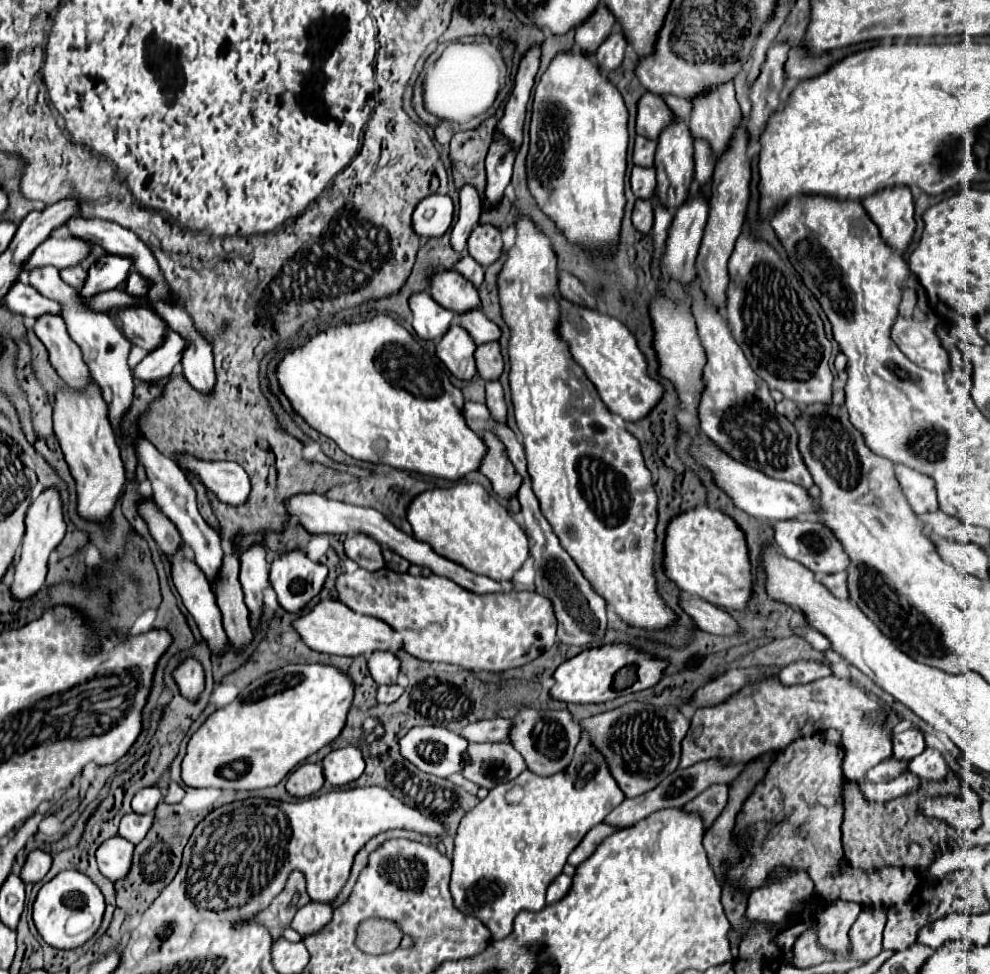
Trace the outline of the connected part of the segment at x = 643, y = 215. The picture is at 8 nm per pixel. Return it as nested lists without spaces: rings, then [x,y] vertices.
[[[637,200],[635,202],[633,226],[643,234],[651,232],[651,226],[653,226],[653,202],[651,200]]]

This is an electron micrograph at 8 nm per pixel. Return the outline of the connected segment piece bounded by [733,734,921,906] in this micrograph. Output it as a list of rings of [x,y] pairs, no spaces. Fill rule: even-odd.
[[[811,734],[797,738],[791,742],[785,750],[777,754],[777,760],[769,768],[767,776],[763,782],[759,782],[757,790],[753,796],[749,796],[749,802],[745,802],[743,810],[739,812],[737,818],[737,830],[745,828],[751,832],[749,836],[749,854],[745,854],[745,862],[741,866],[733,866],[733,882],[741,882],[747,890],[755,890],[765,884],[769,872],[775,866],[789,866],[793,870],[805,870],[809,872],[811,880],[815,882],[817,894],[823,896],[825,900],[849,900],[857,902],[861,906],[895,906],[901,902],[907,902],[909,896],[915,892],[919,886],[921,878],[913,870],[901,870],[901,868],[889,868],[889,870],[879,870],[879,872],[863,872],[863,870],[853,870],[843,854],[841,846],[841,820],[843,820],[843,784],[845,776],[841,770],[845,750],[829,740],[823,738],[823,734]],[[845,866],[845,874],[839,878],[833,878],[833,872],[837,868]]]

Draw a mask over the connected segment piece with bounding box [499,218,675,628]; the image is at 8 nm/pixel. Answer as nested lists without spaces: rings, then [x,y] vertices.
[[[527,218],[517,220],[515,228],[517,242],[507,252],[507,262],[499,274],[499,298],[503,320],[511,328],[509,382],[533,490],[541,502],[545,518],[559,534],[561,546],[577,562],[585,578],[605,598],[605,602],[611,604],[627,624],[641,628],[667,628],[675,622],[675,614],[657,594],[651,570],[657,526],[657,496],[651,486],[651,472],[643,462],[637,438],[631,436],[597,398],[593,384],[585,378],[583,370],[577,368],[569,348],[561,344],[559,334],[555,334],[559,318],[557,258],[549,238]]]

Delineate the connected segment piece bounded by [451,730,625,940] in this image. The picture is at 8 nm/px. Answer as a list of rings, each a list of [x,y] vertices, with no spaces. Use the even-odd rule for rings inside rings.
[[[583,730],[581,740],[575,748],[575,756],[565,772],[557,772],[553,776],[537,776],[525,770],[515,782],[501,784],[489,790],[489,796],[463,816],[455,836],[451,874],[451,896],[455,906],[465,914],[477,916],[491,930],[493,940],[509,936],[513,930],[513,920],[521,910],[539,912],[545,906],[547,886],[563,872],[571,850],[623,800],[625,796],[619,790],[615,778],[611,776],[605,756],[593,746],[589,732]],[[517,784],[525,790],[525,796],[519,804],[511,804],[505,800],[505,794],[511,786]]]

